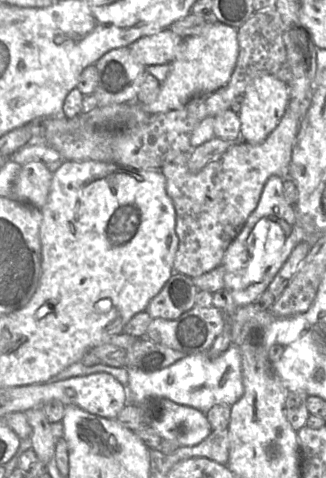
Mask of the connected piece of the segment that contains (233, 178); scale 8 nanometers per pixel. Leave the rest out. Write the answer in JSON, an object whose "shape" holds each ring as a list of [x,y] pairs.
{"shape":[[[310,95],[304,100],[289,100],[279,124],[263,142],[251,144],[239,140],[196,173],[187,167],[190,153],[178,156],[160,168],[176,214],[178,248],[173,262],[174,273],[195,278],[221,265],[226,249],[256,208],[269,177],[289,178],[293,147],[310,102]]]}

